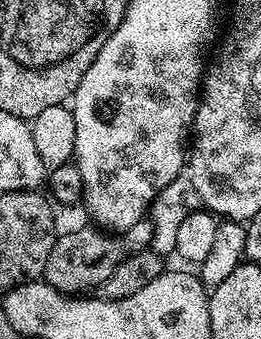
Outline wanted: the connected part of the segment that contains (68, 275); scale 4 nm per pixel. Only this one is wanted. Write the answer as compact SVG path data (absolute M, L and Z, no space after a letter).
M89 227L69 231L66 235L65 232L58 234L55 245L51 249L51 257L47 257L44 282L50 283L56 291L60 291L63 295L77 297L82 293L92 292L89 291L92 287L93 290L99 289L103 281L107 281L107 277L115 273L115 269L127 254L126 248L121 248L122 240L116 234Z

